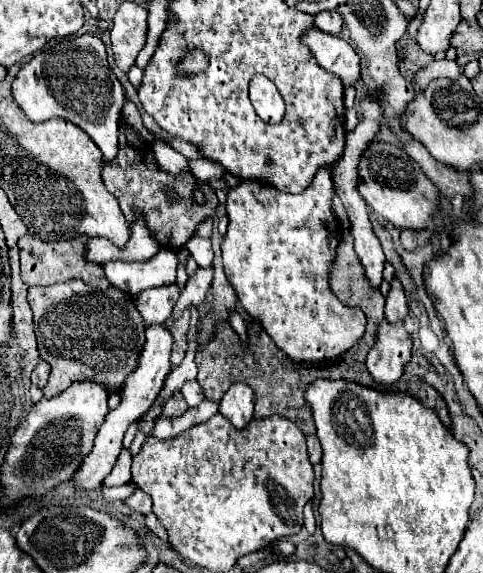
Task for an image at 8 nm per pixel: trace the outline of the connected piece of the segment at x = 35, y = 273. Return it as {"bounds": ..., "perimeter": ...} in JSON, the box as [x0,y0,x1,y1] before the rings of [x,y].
{"bounds":[19,234,111,290],"perimeter":[[[33,234],[23,236],[19,240],[19,254],[21,254],[21,276],[27,286],[51,286],[57,282],[65,282],[71,278],[79,278],[85,284],[105,290],[111,284],[105,280],[105,274],[101,272],[99,264],[85,262],[83,252],[85,252],[85,240],[87,236],[77,236],[73,240],[55,240],[55,242],[45,242]]]}

